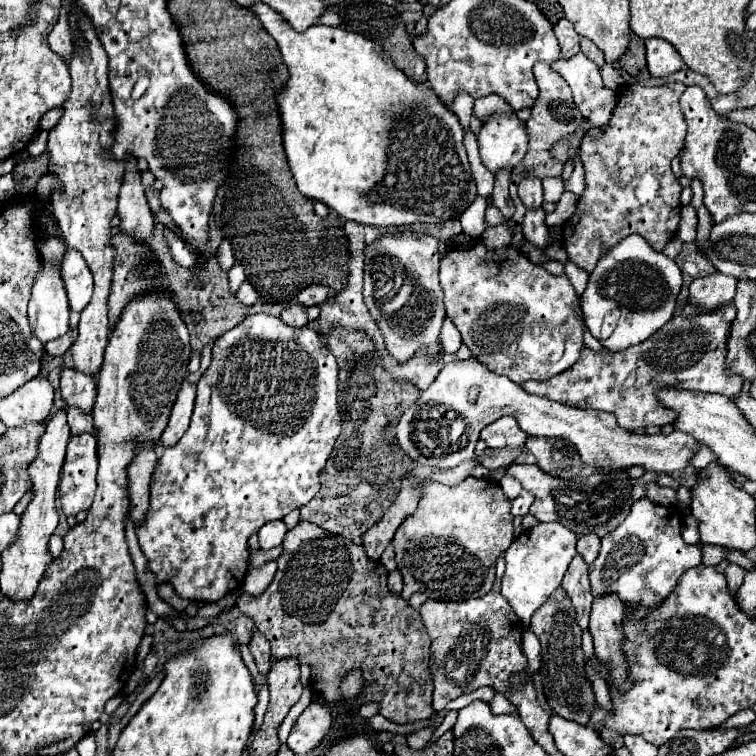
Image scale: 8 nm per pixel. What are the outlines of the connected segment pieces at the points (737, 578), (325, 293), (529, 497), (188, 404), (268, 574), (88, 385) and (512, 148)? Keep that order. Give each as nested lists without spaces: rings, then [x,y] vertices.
[[[729,564],[725,570],[725,578],[727,578],[727,586],[729,586],[729,594],[733,598],[737,598],[737,590],[743,584],[743,576],[745,576],[745,568],[737,566],[737,564]]]
[[[319,284],[301,290],[299,296],[297,296],[299,304],[303,304],[305,308],[309,308],[309,306],[319,306],[319,304],[323,304],[327,298],[329,298],[329,288],[327,288],[327,286],[319,286]]]
[[[523,490],[523,492],[513,500],[511,514],[513,514],[513,516],[525,516],[525,514],[529,512],[531,504],[533,504],[533,494],[527,492],[527,490]]]
[[[183,382],[177,402],[173,406],[171,418],[169,418],[169,428],[165,428],[165,436],[161,436],[163,446],[173,446],[179,442],[179,438],[185,434],[185,430],[189,428],[189,420],[193,414],[193,404],[195,404],[195,384]]]
[[[269,560],[265,566],[249,570],[245,582],[243,582],[243,592],[249,596],[259,596],[261,592],[265,592],[265,588],[269,586],[269,582],[273,580],[277,572],[277,562]]]
[[[63,368],[61,370],[61,396],[67,406],[75,406],[83,412],[91,412],[95,402],[95,380],[83,372]]]
[[[491,114],[477,136],[483,164],[497,172],[501,168],[515,168],[527,152],[527,128],[515,114]]]

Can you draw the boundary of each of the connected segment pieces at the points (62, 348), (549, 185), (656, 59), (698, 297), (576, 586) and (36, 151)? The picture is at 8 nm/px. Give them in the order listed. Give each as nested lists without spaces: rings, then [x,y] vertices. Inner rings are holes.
[[[77,328],[69,329],[69,332],[67,332],[65,336],[61,336],[61,338],[53,340],[53,342],[47,342],[47,344],[45,344],[45,350],[47,350],[51,356],[61,358],[61,356],[71,348],[71,344],[73,344],[73,340],[76,339],[77,334]]]
[[[543,178],[545,202],[559,202],[563,194],[563,180],[561,178]]]
[[[649,38],[647,46],[647,68],[651,76],[669,76],[685,66],[675,46],[663,38]]]
[[[715,272],[695,280],[689,286],[689,300],[707,310],[715,310],[717,306],[729,304],[733,300],[735,286],[737,286],[737,278]]]
[[[575,556],[573,562],[569,564],[561,588],[569,594],[569,598],[573,602],[573,608],[577,612],[577,624],[579,624],[579,628],[587,630],[589,628],[589,612],[591,612],[593,596],[589,594],[587,564],[583,562],[581,556]]]
[[[37,130],[37,132],[35,132],[33,140],[31,140],[29,146],[27,146],[29,156],[39,156],[39,154],[45,152],[45,148],[47,148],[47,134],[49,134],[47,130]]]

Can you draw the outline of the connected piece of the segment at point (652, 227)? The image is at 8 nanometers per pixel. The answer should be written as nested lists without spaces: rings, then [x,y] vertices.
[[[673,82],[665,86],[639,86],[627,84],[619,90],[617,104],[611,118],[601,126],[601,134],[591,138],[585,136],[579,146],[579,158],[585,168],[585,192],[579,196],[575,214],[563,224],[563,242],[569,260],[579,268],[593,272],[597,260],[609,252],[617,242],[629,234],[641,234],[655,250],[663,250],[665,244],[677,234],[681,220],[681,184],[671,172],[671,160],[679,154],[687,124],[681,114],[679,98],[687,86]]]

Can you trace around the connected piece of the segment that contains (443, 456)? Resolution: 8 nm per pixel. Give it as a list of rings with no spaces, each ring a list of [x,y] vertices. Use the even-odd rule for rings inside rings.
[[[479,360],[445,364],[437,380],[425,392],[421,392],[421,398],[401,416],[397,424],[397,440],[413,462],[433,468],[453,468],[461,460],[475,454],[479,432],[487,424],[507,414],[515,416],[521,424],[521,430],[529,436],[559,436],[571,440],[579,448],[581,460],[591,468],[641,466],[647,472],[673,474],[687,468],[699,448],[699,442],[693,436],[679,430],[655,436],[631,434],[617,426],[611,412],[581,410],[569,404],[553,402],[543,396],[527,394],[509,378],[489,372]],[[473,386],[481,390],[475,404],[467,400],[467,392]]]

